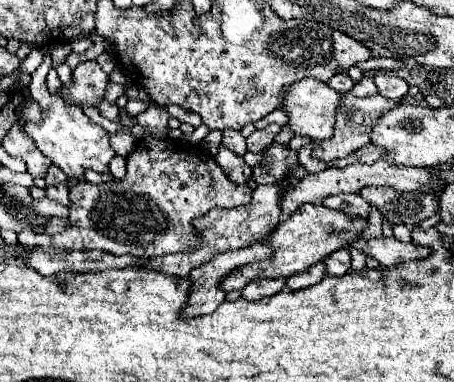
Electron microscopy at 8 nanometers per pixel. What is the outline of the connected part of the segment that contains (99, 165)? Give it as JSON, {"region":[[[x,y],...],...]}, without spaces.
{"region":[[[44,50],[44,62],[38,66],[38,70],[32,74],[32,82],[28,86],[32,98],[40,104],[42,108],[42,120],[40,124],[34,122],[20,122],[24,126],[24,132],[36,142],[38,150],[50,158],[56,166],[62,168],[62,172],[68,178],[82,178],[86,170],[96,170],[96,172],[108,172],[108,162],[114,156],[114,150],[110,148],[108,142],[108,132],[94,124],[80,106],[76,104],[66,104],[60,100],[60,96],[54,96],[46,88],[46,74],[52,68],[52,58],[48,50]]]}

